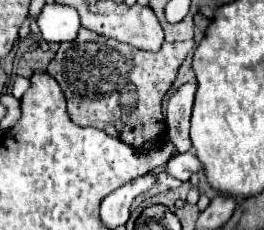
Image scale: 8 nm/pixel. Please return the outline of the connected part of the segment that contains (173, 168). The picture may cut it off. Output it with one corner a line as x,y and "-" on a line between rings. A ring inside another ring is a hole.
193,152
177,154
165,164
165,172
181,182
187,182
191,172
195,172
195,170
201,170
201,162
197,160
197,156

